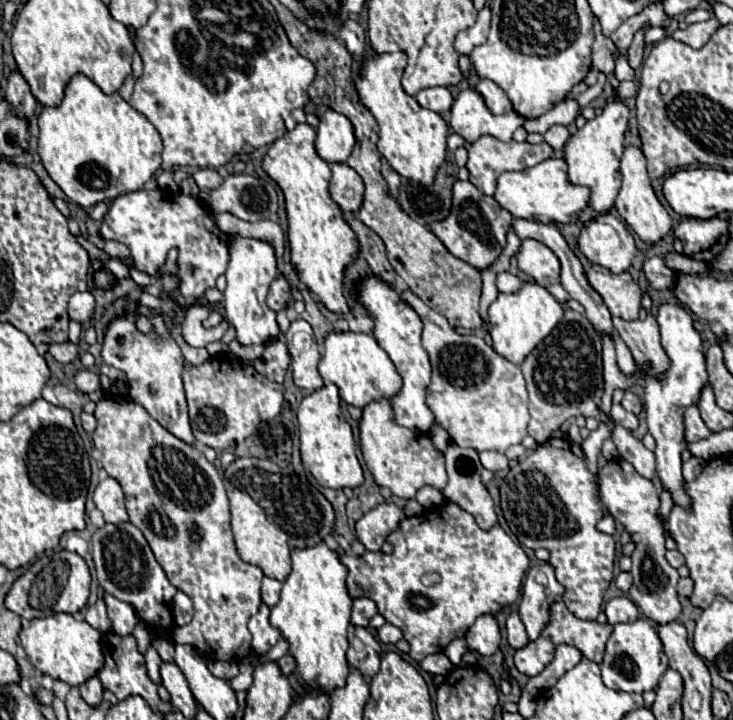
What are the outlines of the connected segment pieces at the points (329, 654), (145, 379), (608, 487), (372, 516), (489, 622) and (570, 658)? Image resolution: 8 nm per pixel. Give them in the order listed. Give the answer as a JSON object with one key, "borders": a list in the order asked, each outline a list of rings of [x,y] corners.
{"borders":[[[[325,544],[309,550],[293,550],[291,560],[293,570],[283,582],[281,600],[271,608],[271,626],[275,626],[287,640],[289,654],[295,660],[295,698],[309,692],[331,694],[337,688],[343,688],[349,676],[345,658],[351,616],[351,598],[345,586],[347,568],[339,562],[337,552],[329,550]]],[[[137,304],[135,312],[129,312],[127,316],[121,316],[113,320],[107,326],[101,358],[105,364],[121,370],[127,374],[127,380],[131,384],[131,400],[141,404],[161,426],[165,426],[173,436],[187,444],[195,444],[195,436],[189,426],[189,416],[187,416],[187,402],[185,402],[185,392],[183,392],[183,382],[181,382],[181,372],[183,372],[183,354],[181,348],[175,340],[167,336],[163,318],[153,316],[153,334],[141,334],[135,328],[135,316],[137,314],[149,314],[151,308],[145,308]]],[[[609,460],[599,470],[599,494],[601,502],[609,508],[611,516],[623,524],[635,550],[631,554],[631,576],[633,586],[629,590],[631,600],[657,624],[667,624],[679,618],[681,604],[675,592],[675,584],[679,580],[677,570],[665,560],[665,532],[663,520],[659,518],[659,494],[651,480],[637,474],[637,470],[627,460]]],[[[383,502],[371,512],[367,512],[355,526],[359,540],[371,552],[381,550],[387,536],[399,528],[399,522],[405,518],[403,510],[395,502]]],[[[483,614],[465,634],[469,650],[479,652],[481,656],[493,656],[501,642],[501,632],[495,614]]],[[[559,644],[555,648],[555,658],[551,660],[551,664],[537,676],[539,680],[535,682],[539,688],[537,688],[537,694],[551,688],[567,670],[571,670],[579,660],[583,658],[583,654],[575,648],[575,646],[567,646],[567,644]]]]}

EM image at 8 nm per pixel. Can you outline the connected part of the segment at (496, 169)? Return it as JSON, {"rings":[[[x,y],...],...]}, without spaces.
{"rings":[[[481,136],[477,142],[473,142],[469,146],[469,160],[467,160],[467,170],[469,170],[469,182],[479,188],[483,194],[487,196],[493,196],[495,192],[495,180],[501,172],[519,172],[519,170],[527,170],[527,168],[533,168],[537,166],[539,162],[547,160],[553,156],[553,150],[551,146],[547,146],[545,142],[543,144],[537,144],[537,146],[531,146],[527,142],[501,142],[493,136]]]}

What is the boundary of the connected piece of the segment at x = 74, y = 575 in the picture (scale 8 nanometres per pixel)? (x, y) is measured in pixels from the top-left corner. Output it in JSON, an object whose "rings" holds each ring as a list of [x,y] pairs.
{"rings":[[[63,550],[63,558],[69,564],[67,586],[61,590],[57,600],[57,612],[75,614],[85,608],[90,595],[91,574],[85,560],[79,554]]]}

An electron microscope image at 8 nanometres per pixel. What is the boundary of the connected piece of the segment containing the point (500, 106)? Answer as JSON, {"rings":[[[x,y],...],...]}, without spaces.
{"rings":[[[479,80],[479,84],[475,86],[475,90],[483,96],[485,106],[493,112],[493,114],[507,114],[513,110],[509,98],[505,96],[505,92],[491,80]]]}

